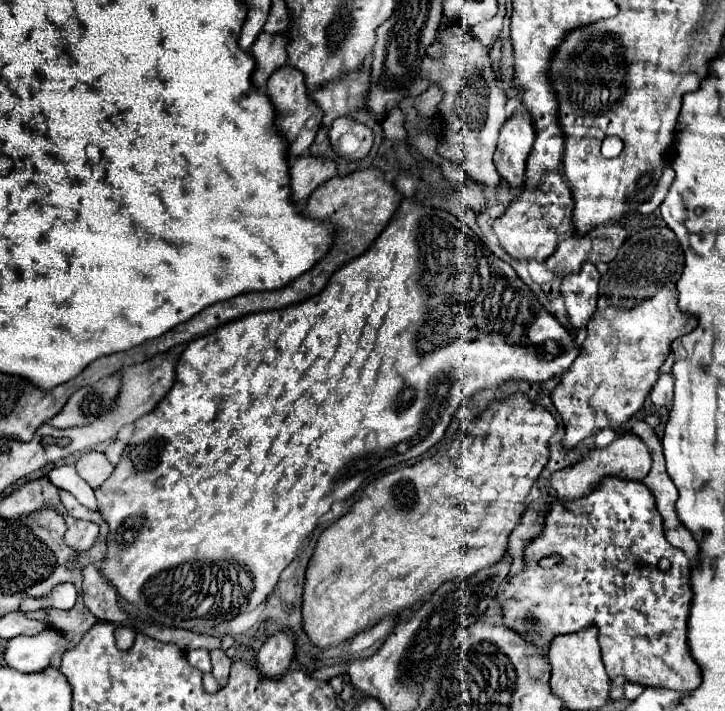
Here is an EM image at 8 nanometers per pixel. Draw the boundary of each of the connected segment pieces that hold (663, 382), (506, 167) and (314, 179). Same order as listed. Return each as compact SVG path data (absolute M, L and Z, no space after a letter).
M662 373L658 383L654 385L654 389L650 391L650 399L654 405L658 407L668 407L672 403L672 389L674 389L674 379L672 375Z
M514 113L504 121L494 153L494 165L500 177L504 177L510 187L522 187L526 159L534 145L534 139L536 131L528 113Z
M296 157L290 167L292 179L292 199L302 201L310 197L310 193L322 185L326 179L336 175L336 161L328 157Z

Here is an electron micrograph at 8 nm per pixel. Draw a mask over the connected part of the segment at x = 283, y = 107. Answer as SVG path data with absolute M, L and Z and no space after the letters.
M284 65L284 67L276 69L270 75L268 83L266 83L266 93L268 93L268 97L272 99L272 103L276 107L276 127L280 129L280 133L288 141L288 155L290 157L304 155L308 151L308 147L312 145L318 129L320 129L324 113L314 101L310 101L302 71L298 71L292 65Z

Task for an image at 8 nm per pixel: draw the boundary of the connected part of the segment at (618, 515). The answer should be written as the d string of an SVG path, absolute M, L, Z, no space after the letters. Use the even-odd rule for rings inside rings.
M606 477L590 495L578 501L558 499L552 503L542 535L528 541L524 549L522 573L508 583L502 583L496 601L504 609L504 625L532 639L532 643L544 653L556 635L596 625L602 661L610 679L624 675L628 681L642 687L692 691L702 683L702 675L686 643L692 601L690 567L688 557L666 541L662 517L650 489L642 481ZM552 555L562 557L562 561L554 567L540 567L538 561Z

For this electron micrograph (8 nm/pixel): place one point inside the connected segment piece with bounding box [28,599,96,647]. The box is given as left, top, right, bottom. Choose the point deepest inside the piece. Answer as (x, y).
(75, 622)

